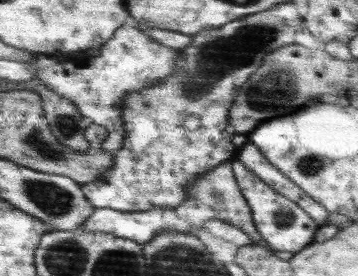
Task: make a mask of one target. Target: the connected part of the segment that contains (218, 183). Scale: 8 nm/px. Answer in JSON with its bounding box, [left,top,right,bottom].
[186,161,270,250]

